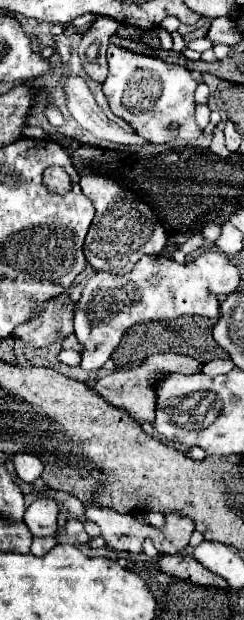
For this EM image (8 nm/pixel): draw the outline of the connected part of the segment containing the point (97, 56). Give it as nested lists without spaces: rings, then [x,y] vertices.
[[[100,16],[90,30],[82,36],[78,54],[84,68],[84,74],[94,82],[104,82],[108,76],[108,62],[106,62],[106,48],[108,38],[116,32],[120,24],[108,16]]]

